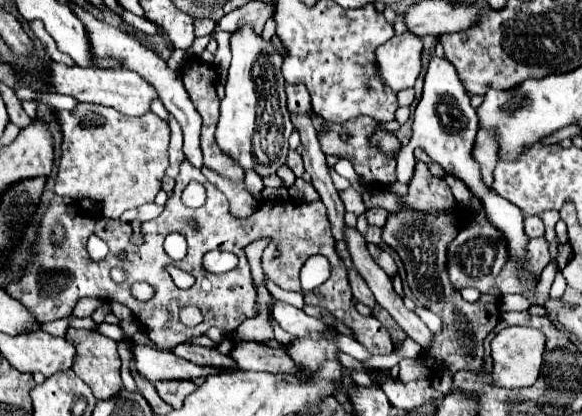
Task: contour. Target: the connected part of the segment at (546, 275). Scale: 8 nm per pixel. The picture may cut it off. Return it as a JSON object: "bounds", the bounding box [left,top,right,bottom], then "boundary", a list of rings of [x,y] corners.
{"bounds":[539,261,557,291],"boundary":[[[549,261],[549,265],[541,273],[541,283],[539,283],[541,291],[547,291],[551,287],[551,281],[553,281],[555,273],[557,273],[557,265],[555,265],[555,261]]]}

